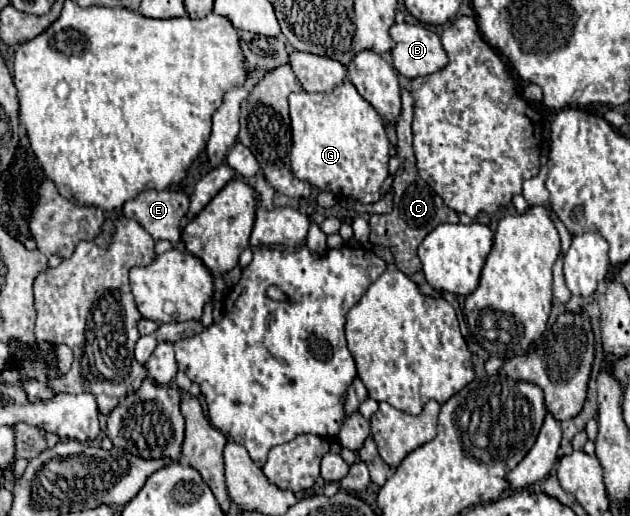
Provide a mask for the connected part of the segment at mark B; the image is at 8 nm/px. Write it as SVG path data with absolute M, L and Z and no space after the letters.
M393 24L389 30L395 48L393 66L401 76L417 78L439 72L447 64L447 54L435 32L415 24Z

